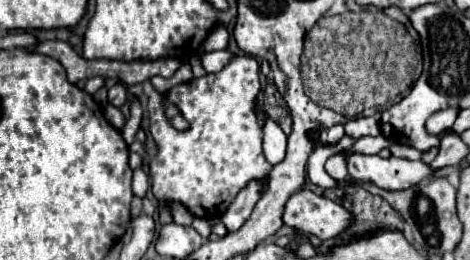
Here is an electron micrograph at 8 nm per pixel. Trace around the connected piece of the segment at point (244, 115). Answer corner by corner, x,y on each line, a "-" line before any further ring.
235,57
227,69
181,83
169,91
169,101
173,101
191,123
191,129
185,133
175,131
167,121
161,95
153,89
151,81
143,83
143,91
149,99
149,131
159,149
157,157
149,163
151,191
159,201
175,199
193,215
213,219
225,213
249,181
269,179
273,165
263,155
263,131
251,109
261,91
259,65
253,57

